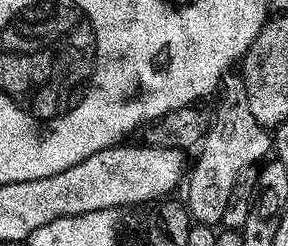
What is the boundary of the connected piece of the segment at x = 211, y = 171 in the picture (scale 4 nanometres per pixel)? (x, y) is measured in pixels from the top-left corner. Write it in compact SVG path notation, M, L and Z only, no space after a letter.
M226 75L216 100L217 113L214 114L213 120L211 116L205 139L199 145L199 151L196 153L197 165L194 168L192 165L187 176L187 185L189 184L187 207L190 217L196 223L210 226L217 226L224 218L225 211L230 211L229 199L238 174L252 169L251 166L256 160L264 161L271 152L270 129L259 126L259 122L251 114L245 81L240 75Z

